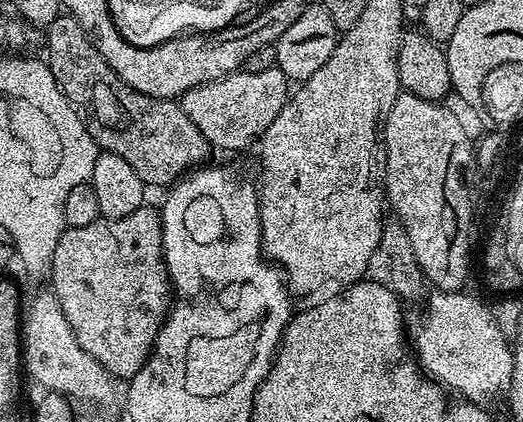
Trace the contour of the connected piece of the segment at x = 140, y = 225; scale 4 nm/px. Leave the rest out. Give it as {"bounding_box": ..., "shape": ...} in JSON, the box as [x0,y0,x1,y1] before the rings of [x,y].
{"bounding_box":[48,207,172,379],"shape":[[[143,207],[132,211],[132,215],[124,215],[124,219],[112,219],[111,221],[100,219],[96,223],[88,223],[88,227],[67,227],[63,229],[60,235],[60,243],[56,243],[56,255],[52,255],[52,267],[48,274],[48,281],[54,284],[52,286],[53,295],[60,303],[80,347],[84,351],[88,351],[88,355],[92,355],[92,359],[96,359],[96,363],[100,363],[106,368],[110,372],[110,376],[115,379],[121,379],[121,377],[129,379],[141,371],[144,363],[154,351],[158,333],[172,308],[170,275],[166,269],[166,262],[162,258],[162,219],[157,208],[150,208]]]}

